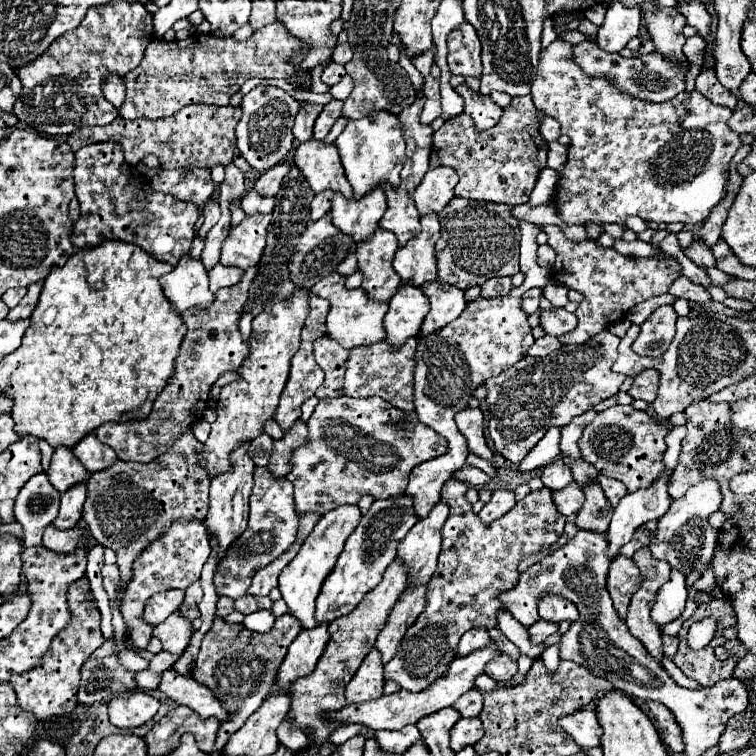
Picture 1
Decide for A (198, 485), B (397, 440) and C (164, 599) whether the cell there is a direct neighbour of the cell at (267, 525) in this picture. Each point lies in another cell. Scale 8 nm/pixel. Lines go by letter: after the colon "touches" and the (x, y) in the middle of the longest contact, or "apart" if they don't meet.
A: apart
B: touches (293, 496)
C: apart

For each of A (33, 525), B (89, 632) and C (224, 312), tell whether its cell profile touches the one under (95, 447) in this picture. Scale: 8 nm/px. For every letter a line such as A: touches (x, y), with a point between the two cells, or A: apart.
A: apart
B: apart
C: touches (106, 444)

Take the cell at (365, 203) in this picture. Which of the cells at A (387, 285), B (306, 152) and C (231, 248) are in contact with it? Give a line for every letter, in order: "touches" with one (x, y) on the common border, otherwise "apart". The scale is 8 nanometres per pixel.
A: touches (367, 240)
B: touches (342, 194)
C: apart

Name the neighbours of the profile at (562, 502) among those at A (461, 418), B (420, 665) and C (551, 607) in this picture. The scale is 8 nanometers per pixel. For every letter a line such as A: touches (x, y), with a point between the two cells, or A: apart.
A: apart
B: touches (555, 506)
C: apart

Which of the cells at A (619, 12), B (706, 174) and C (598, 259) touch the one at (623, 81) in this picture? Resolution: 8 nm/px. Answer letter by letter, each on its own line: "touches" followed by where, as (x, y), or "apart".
A: touches (605, 50)
B: touches (616, 87)
C: apart

